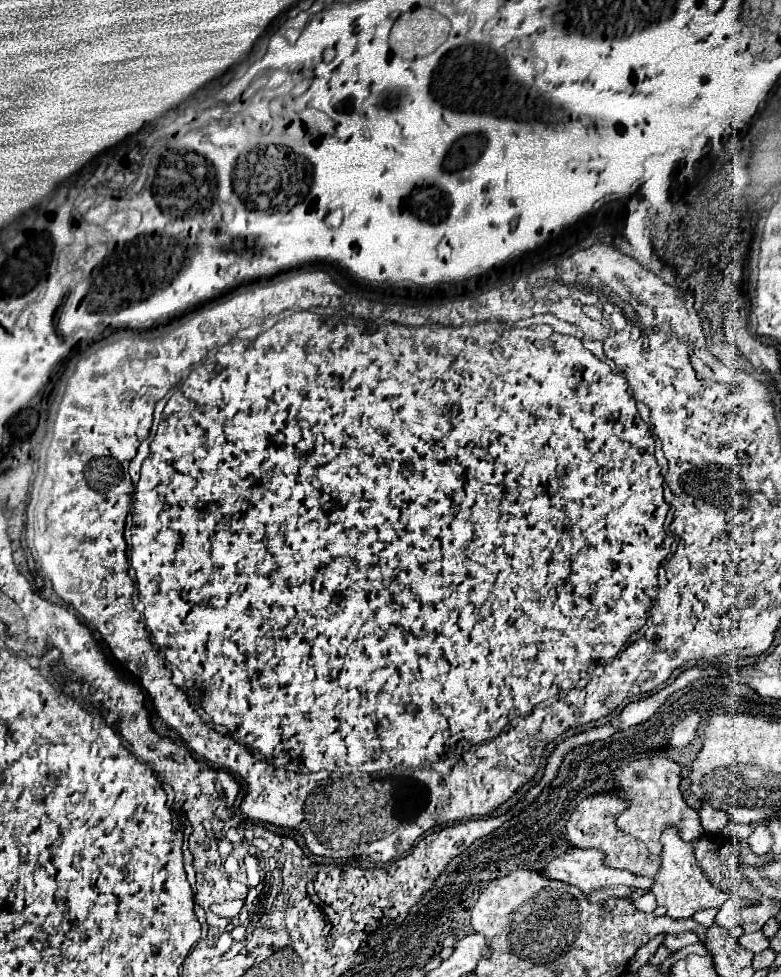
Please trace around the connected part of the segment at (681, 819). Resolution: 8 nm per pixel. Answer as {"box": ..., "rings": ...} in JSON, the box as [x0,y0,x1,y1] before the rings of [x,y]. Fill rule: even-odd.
{"box":[612,756,704,854],"rings":[[[654,756],[642,764],[642,760],[628,760],[622,762],[614,772],[612,780],[616,782],[616,796],[626,800],[628,808],[620,812],[620,818],[616,818],[616,826],[638,840],[642,840],[648,846],[648,852],[660,854],[660,832],[666,824],[672,824],[680,830],[682,838],[692,842],[694,838],[700,838],[704,834],[700,826],[698,812],[688,808],[682,794],[680,794],[680,766],[664,756]]]}

